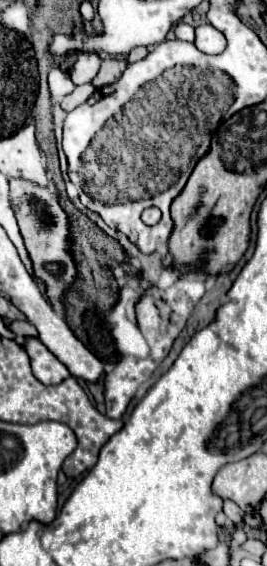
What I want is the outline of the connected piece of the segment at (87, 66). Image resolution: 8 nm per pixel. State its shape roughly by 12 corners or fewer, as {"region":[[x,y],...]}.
{"region":[[79,53],[71,67],[71,81],[85,85],[95,79],[101,59]]}

